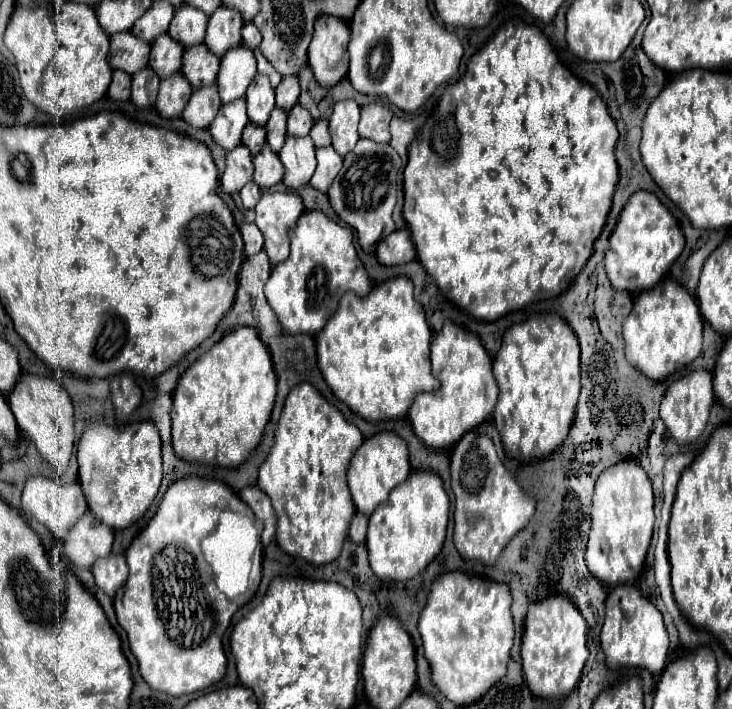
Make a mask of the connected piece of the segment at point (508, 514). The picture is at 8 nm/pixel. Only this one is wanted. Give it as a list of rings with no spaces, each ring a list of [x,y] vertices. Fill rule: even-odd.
[[[468,432],[454,448],[452,448],[452,490],[456,496],[454,508],[454,544],[464,560],[480,560],[484,564],[494,564],[506,544],[528,524],[534,514],[534,498],[526,494],[516,478],[504,468],[502,460],[496,454],[492,440],[484,434]]]

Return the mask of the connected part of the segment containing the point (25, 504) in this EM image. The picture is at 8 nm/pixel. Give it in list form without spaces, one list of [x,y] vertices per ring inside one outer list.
[[[30,476],[26,480],[24,492],[22,492],[22,508],[24,508],[26,514],[32,514],[38,522],[48,526],[50,532],[58,540],[64,540],[68,536],[70,528],[86,514],[88,504],[86,504],[84,492],[82,492],[78,482],[74,482],[74,484],[60,484],[60,482],[52,480],[52,478],[46,478],[46,476]]]

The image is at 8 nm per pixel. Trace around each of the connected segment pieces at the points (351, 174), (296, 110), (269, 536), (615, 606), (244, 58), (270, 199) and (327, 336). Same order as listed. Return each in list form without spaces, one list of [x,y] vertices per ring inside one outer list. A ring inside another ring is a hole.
[[[360,138],[354,150],[344,158],[344,166],[328,190],[334,212],[358,232],[358,242],[364,252],[374,252],[378,242],[396,230],[392,210],[398,196],[398,172],[402,168],[400,156],[390,144],[376,144]]]
[[[296,104],[290,112],[288,112],[288,136],[306,136],[312,128],[314,120],[310,116],[310,112],[306,108],[302,108],[300,104]]]
[[[248,486],[248,488],[240,490],[240,498],[252,508],[254,516],[264,522],[262,542],[264,542],[264,546],[268,546],[274,540],[274,532],[276,532],[276,512],[270,504],[270,498],[258,486]]]
[[[620,584],[608,592],[600,644],[608,668],[646,668],[650,674],[660,674],[668,662],[668,634],[662,614],[634,584]]]
[[[232,48],[228,50],[220,60],[220,72],[218,72],[218,92],[222,98],[222,104],[230,104],[238,98],[244,98],[246,88],[256,76],[256,58],[250,48]]]
[[[264,192],[256,204],[256,226],[264,234],[264,250],[276,266],[290,254],[290,230],[304,212],[302,200],[292,192]]]
[[[400,276],[374,286],[364,298],[356,296],[354,292],[346,292],[346,296],[342,296],[338,312],[330,318],[324,330],[316,334],[318,366],[336,398],[348,404],[348,408],[360,414],[364,420],[382,422],[404,418],[416,394],[438,388],[438,380],[432,376],[430,368],[430,342],[432,330],[426,322],[422,304],[414,300],[412,280]]]

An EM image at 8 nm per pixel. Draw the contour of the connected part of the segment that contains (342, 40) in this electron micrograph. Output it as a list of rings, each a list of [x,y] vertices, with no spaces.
[[[320,16],[314,24],[314,36],[312,36],[312,42],[310,42],[310,48],[308,48],[308,64],[310,68],[314,70],[314,76],[318,80],[320,86],[334,86],[338,84],[346,72],[348,72],[348,42],[350,42],[350,28],[344,20],[340,18],[334,18],[334,16]]]

